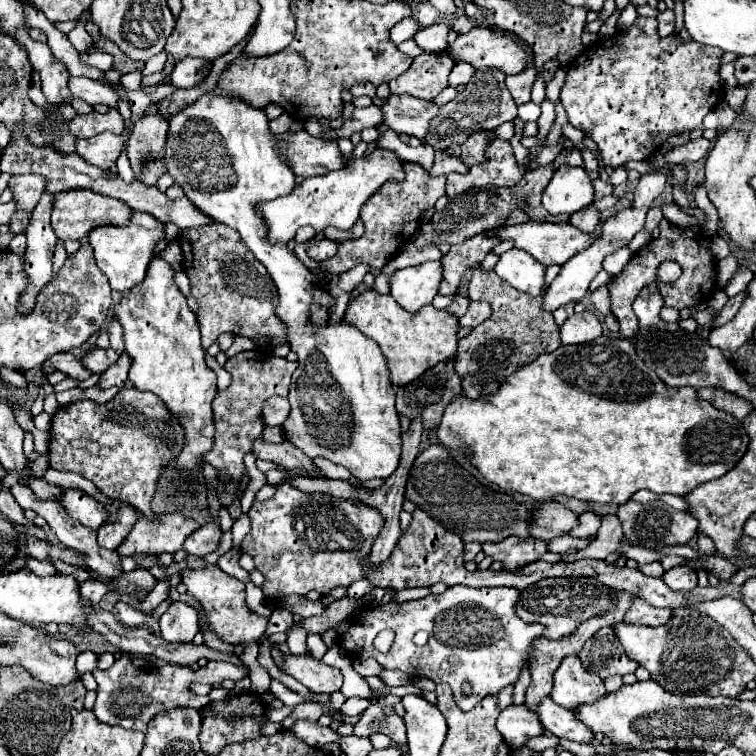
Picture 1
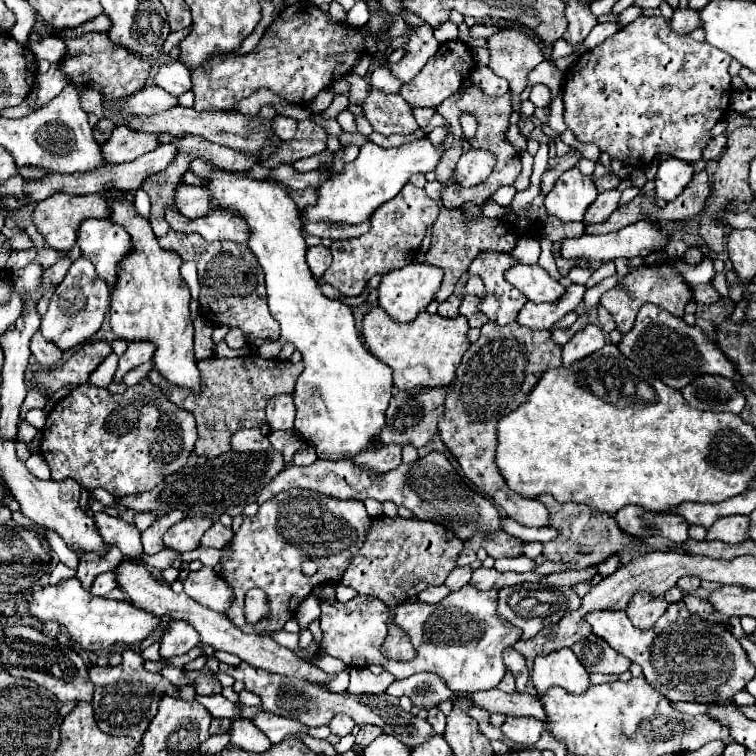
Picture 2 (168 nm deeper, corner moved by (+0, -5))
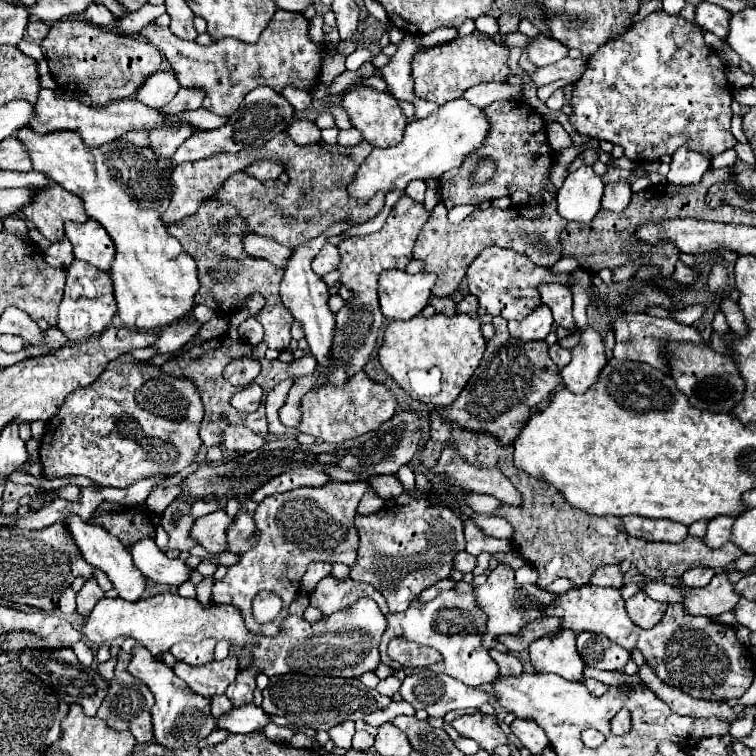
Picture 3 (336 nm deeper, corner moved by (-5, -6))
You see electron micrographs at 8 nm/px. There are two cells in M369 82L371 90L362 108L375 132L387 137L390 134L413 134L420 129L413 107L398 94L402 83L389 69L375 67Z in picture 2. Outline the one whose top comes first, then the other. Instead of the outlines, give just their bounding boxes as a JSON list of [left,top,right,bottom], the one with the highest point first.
[[369,67,402,94],[362,89,420,137]]

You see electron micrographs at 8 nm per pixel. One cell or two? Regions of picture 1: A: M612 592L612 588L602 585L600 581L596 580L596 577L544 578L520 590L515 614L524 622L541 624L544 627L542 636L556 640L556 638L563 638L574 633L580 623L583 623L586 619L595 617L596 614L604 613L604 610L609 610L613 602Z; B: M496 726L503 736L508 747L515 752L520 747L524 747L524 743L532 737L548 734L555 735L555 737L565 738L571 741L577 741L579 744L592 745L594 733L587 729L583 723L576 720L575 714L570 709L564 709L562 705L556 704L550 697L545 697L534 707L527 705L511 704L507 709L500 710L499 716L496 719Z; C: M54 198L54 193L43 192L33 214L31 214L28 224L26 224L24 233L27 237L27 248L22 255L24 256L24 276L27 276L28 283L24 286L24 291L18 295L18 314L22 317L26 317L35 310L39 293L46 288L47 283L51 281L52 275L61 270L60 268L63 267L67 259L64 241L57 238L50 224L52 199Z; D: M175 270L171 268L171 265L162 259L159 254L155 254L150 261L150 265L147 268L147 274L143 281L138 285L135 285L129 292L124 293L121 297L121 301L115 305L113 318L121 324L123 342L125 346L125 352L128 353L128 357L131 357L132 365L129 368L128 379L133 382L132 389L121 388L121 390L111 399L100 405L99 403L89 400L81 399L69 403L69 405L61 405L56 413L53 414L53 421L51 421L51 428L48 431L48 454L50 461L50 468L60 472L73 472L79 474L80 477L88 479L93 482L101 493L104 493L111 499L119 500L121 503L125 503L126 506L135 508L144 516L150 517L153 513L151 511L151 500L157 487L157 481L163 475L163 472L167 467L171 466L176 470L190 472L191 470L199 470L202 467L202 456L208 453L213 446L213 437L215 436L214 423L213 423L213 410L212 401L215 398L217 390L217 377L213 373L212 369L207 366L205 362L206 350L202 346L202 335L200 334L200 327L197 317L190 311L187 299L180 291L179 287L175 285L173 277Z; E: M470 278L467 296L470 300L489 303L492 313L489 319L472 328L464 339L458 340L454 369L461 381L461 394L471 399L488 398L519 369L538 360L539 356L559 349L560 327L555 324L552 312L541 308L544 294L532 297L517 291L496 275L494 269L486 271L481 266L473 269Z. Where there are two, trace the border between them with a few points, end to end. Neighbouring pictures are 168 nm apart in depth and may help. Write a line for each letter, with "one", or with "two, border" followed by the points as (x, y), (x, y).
A: one
B: two, border (532, 707), (531, 709), (547, 733)
C: two, border (58, 239), (54, 245), (51, 259), (51, 270), (54, 274)
D: two, border (133, 386), (157, 395), (177, 418), (183, 429), (185, 434), (183, 446), (170, 465)
E: one

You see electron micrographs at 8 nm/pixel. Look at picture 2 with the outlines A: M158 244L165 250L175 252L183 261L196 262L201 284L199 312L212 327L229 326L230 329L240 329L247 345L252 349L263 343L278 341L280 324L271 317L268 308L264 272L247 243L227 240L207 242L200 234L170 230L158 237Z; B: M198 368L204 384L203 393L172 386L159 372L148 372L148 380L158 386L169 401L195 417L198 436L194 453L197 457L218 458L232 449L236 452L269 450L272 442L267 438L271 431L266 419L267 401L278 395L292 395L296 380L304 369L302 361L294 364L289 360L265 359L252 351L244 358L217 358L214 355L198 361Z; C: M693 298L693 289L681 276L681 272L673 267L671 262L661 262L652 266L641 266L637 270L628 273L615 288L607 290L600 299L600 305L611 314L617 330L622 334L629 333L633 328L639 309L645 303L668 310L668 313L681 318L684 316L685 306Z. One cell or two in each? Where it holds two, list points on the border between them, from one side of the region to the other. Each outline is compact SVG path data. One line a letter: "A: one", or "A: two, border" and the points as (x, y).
A: one
B: two, border (266, 437), (255, 427), (238, 429), (230, 438), (230, 446), (232, 448)
C: one

